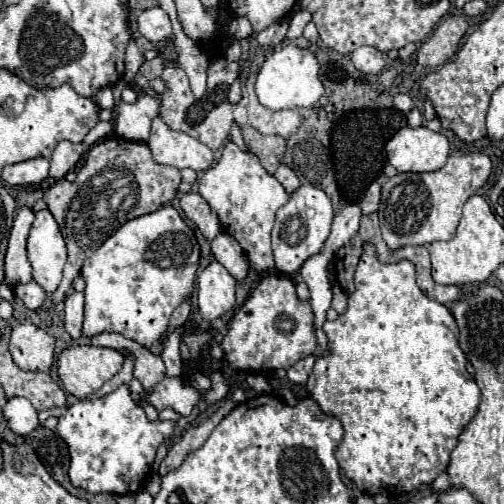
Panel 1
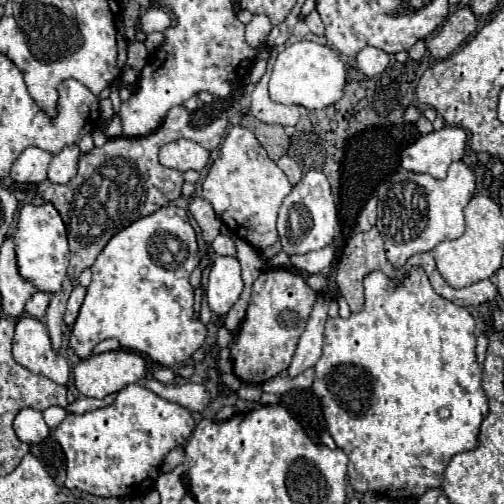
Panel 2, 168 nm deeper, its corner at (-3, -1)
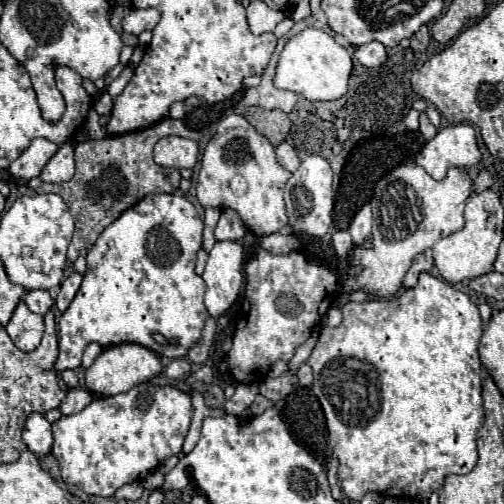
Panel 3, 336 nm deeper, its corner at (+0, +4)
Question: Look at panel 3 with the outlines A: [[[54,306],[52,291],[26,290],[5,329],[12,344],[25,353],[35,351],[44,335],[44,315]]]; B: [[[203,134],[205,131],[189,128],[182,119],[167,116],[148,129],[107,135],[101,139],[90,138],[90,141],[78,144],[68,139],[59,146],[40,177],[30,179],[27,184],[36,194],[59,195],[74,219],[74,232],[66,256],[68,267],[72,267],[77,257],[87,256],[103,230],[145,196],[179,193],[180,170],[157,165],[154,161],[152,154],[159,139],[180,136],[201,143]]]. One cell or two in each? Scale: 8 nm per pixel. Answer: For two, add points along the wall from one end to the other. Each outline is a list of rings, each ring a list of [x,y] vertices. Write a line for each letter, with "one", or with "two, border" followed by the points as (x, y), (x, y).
A: two, border (22, 299), (30, 310), (43, 316)
B: two, border (76, 144), (73, 151), (74, 169), (67, 180), (55, 184), (48, 183), (40, 175)

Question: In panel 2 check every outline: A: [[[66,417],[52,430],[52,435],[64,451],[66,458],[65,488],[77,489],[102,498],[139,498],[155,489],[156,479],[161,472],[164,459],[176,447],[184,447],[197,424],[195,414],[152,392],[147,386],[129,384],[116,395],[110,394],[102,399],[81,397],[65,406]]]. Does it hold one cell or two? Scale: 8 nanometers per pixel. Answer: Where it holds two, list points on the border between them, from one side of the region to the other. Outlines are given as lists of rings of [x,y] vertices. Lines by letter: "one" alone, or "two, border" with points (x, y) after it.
A: two, border (115, 395), (113, 400), (103, 407), (97, 407), (84, 413), (67, 413)

